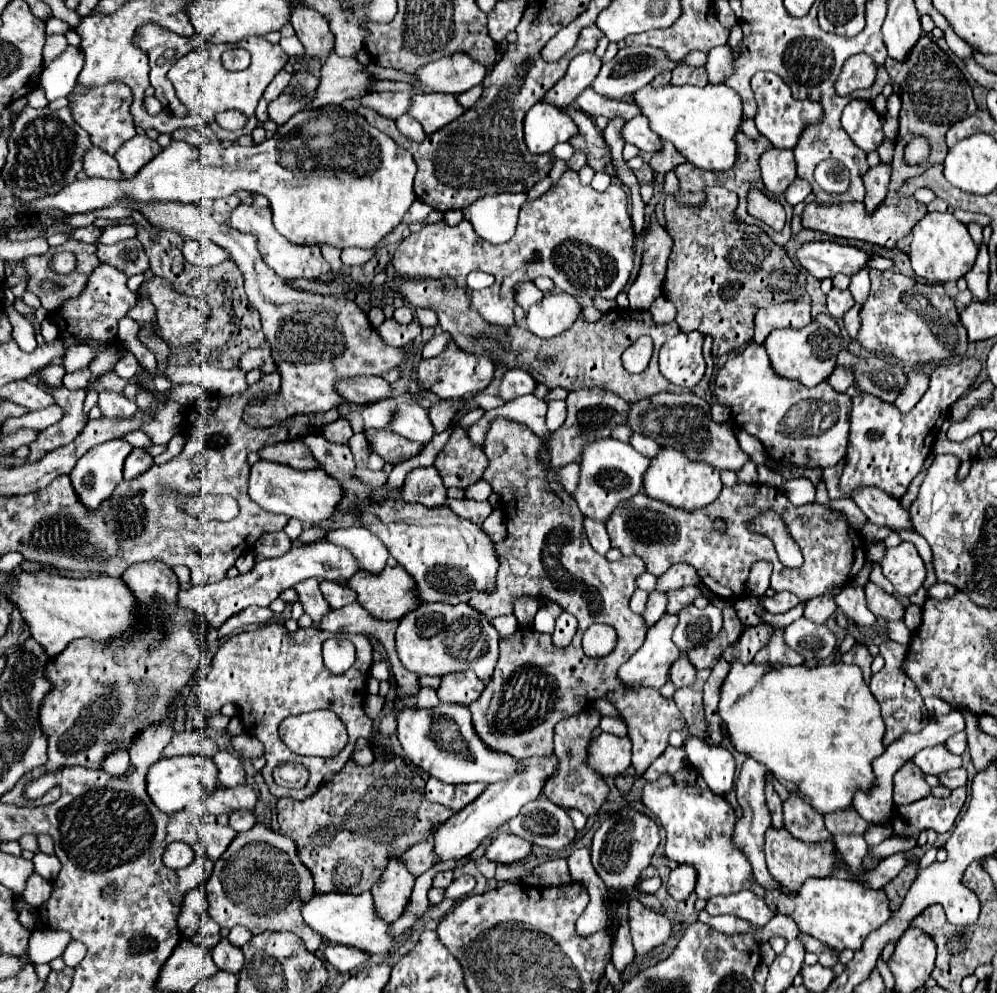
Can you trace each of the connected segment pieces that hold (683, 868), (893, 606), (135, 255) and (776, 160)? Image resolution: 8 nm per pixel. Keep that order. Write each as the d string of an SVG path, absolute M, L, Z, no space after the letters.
M678 865L676 869L672 869L668 879L668 893L678 901L688 899L696 887L696 873L698 871L692 865Z
M866 583L866 599L868 599L868 609L878 617L878 619L884 619L884 621L898 621L904 617L904 607L900 605L900 601L882 591L882 587L874 585L874 583Z
M124 239L116 245L98 245L98 257L102 263L110 263L128 277L136 273L144 273L148 265L148 257L142 249L142 243L134 239Z
M768 149L760 157L760 169L762 169L762 181L766 189L772 195L784 195L790 183L796 179L796 163L792 151L780 151L780 149Z

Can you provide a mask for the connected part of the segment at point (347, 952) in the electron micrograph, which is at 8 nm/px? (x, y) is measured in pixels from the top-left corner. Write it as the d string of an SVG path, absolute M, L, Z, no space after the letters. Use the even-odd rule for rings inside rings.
M330 945L330 947L326 947L324 957L326 957L326 961L330 961L336 969L340 969L342 973L346 973L346 971L354 971L354 969L358 969L360 965L368 963L372 955L368 955L368 953L360 951L360 949L352 949L352 947L348 947L348 945Z

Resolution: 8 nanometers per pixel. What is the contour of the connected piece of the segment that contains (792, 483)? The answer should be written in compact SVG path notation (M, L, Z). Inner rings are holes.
M796 477L790 479L782 485L782 493L794 503L794 505L804 505L814 501L814 485L806 477Z

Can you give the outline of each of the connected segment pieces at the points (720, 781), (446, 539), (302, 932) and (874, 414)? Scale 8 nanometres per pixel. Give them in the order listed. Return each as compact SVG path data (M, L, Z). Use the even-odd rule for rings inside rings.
M692 737L692 741L686 741L684 747L690 763L702 775L706 785L714 793L726 797L734 787L734 773L736 773L732 753L726 751L724 747L706 747L696 737Z
M308 433L302 437L302 443L312 451L314 459L320 463L320 467L336 481L340 481L344 495L336 505L338 513L354 513L358 523L366 527L372 535L376 535L388 549L388 553L416 579L418 591L420 591L420 601L422 603L468 603L476 593L492 593L496 589L496 575L500 567L500 557L494 549L492 537L476 523L462 519L456 515L448 505L438 505L438 507L426 507L420 503L406 503L402 499L402 487L394 487L392 491L386 493L384 499L374 499L374 495L380 491L380 487L366 485L354 475L354 457L348 445L336 445L330 443L322 437L322 433Z
M256 823L252 829L234 837L224 857L214 863L212 877L206 883L208 915L220 927L232 929L234 925L244 925L254 935L264 931L290 931L306 943L308 951L316 951L322 943L320 933L304 925L300 913L300 907L312 899L312 893L314 881L298 859L296 845L264 823Z
M962 359L962 363L958 365L938 365L930 375L928 391L906 415L902 415L894 405L882 403L878 397L872 397L868 393L854 397L846 467L838 485L840 491L846 497L852 497L856 489L878 487L888 495L902 499L912 479L924 467L924 461L932 451L940 425L948 417L950 405L974 383L978 373L980 363L976 359Z

